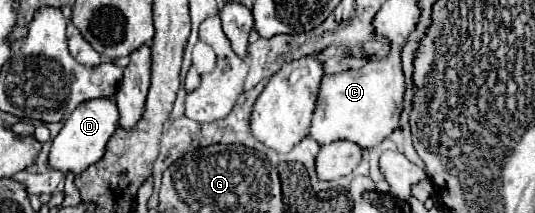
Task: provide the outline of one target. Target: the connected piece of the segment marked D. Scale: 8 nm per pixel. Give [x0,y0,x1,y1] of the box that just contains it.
[49,99,119,173]

